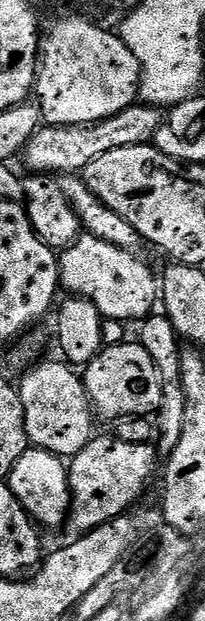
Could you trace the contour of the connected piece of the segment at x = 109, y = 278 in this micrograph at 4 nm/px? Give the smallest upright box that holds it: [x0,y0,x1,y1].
[59,233,158,324]

